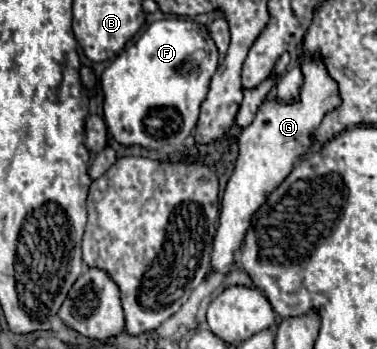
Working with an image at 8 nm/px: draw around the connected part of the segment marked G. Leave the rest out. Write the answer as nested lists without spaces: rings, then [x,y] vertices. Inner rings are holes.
[[[312,59],[302,63],[304,85],[300,89],[298,103],[282,105],[278,101],[264,101],[254,117],[254,121],[242,129],[238,137],[240,155],[236,159],[236,167],[226,185],[226,193],[220,209],[220,225],[214,237],[212,251],[212,269],[220,273],[228,273],[234,265],[234,255],[240,251],[240,243],[244,239],[244,231],[248,229],[250,217],[264,203],[266,195],[272,193],[292,171],[296,161],[306,153],[312,145],[310,133],[320,125],[322,117],[340,105],[340,97],[336,95],[336,83],[328,79],[328,71],[324,71],[324,63],[320,59]]]

